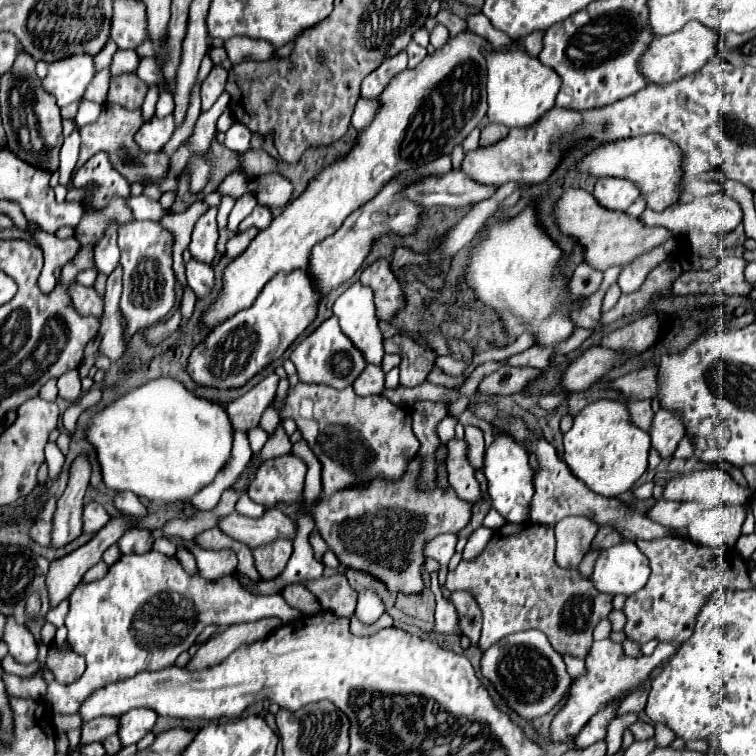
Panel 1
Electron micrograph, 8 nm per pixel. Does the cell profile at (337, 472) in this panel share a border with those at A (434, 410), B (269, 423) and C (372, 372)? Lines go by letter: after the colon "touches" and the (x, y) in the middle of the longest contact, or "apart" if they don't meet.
A: touches (413, 431)
B: touches (276, 412)
C: touches (364, 395)

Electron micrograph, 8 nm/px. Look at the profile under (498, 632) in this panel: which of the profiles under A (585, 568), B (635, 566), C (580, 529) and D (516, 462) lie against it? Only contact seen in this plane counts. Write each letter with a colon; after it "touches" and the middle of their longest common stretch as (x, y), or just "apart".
A: touches (582, 575)
B: touches (596, 589)
C: touches (554, 553)
D: touches (517, 523)

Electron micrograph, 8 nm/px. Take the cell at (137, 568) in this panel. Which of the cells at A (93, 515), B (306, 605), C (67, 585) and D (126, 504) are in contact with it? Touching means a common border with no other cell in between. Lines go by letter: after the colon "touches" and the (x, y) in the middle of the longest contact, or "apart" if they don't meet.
A: apart
B: touches (289, 604)
C: touches (73, 588)
D: apart

